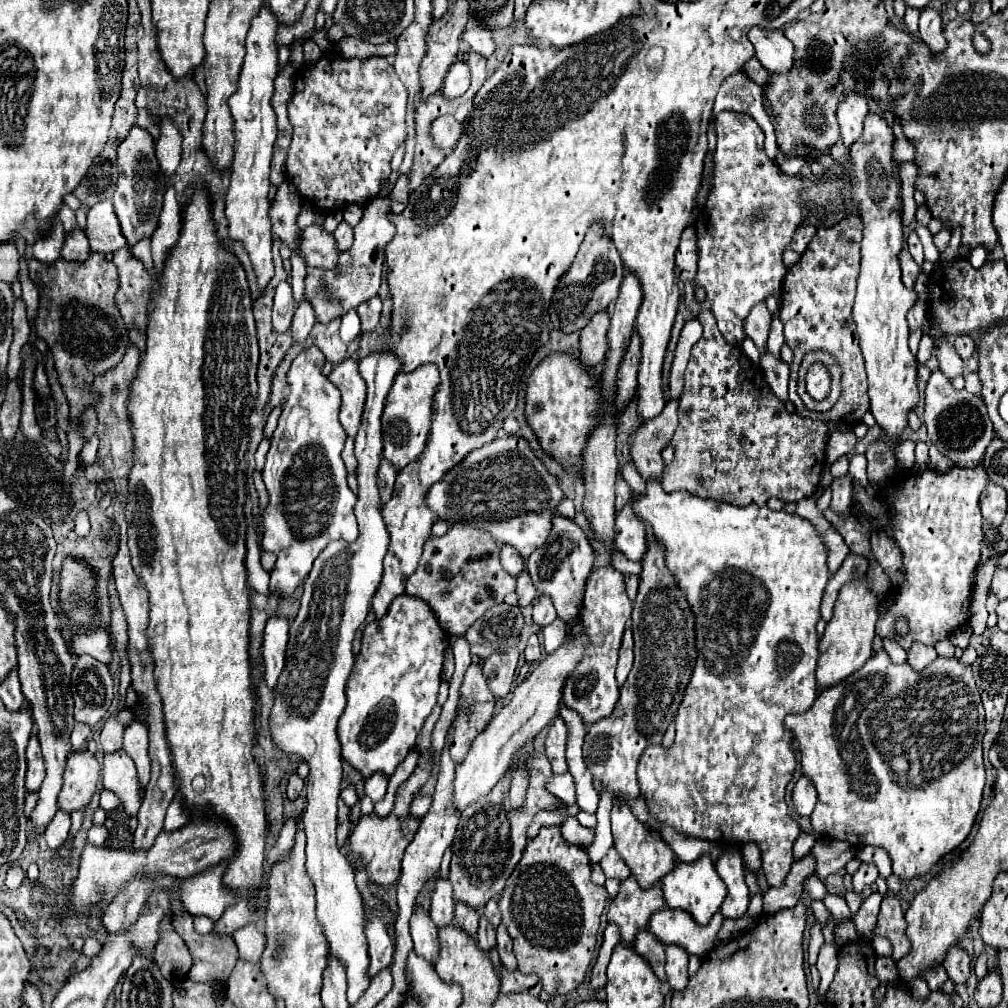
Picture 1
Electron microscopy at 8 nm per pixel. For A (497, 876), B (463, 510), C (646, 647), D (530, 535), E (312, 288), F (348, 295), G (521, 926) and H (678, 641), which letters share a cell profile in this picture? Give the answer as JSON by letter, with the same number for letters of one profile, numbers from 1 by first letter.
{"A":1,"B":2,"C":3,"D":2,"E":4,"F":4,"G":5,"H":3}

